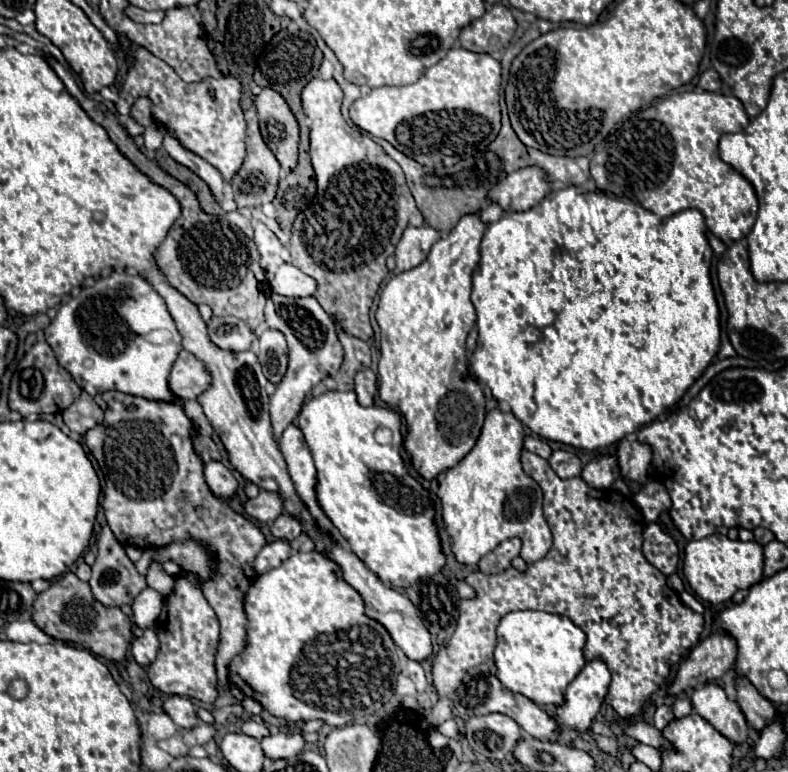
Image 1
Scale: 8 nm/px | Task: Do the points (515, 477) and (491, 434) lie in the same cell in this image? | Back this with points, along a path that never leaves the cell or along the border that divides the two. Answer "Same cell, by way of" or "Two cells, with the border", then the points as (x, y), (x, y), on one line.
Same cell, by way of (491, 460)

